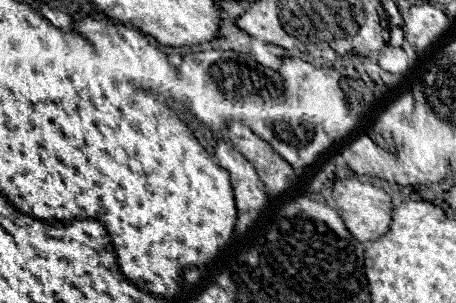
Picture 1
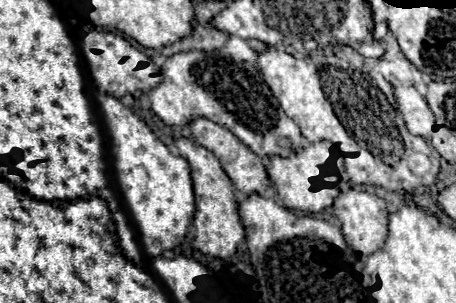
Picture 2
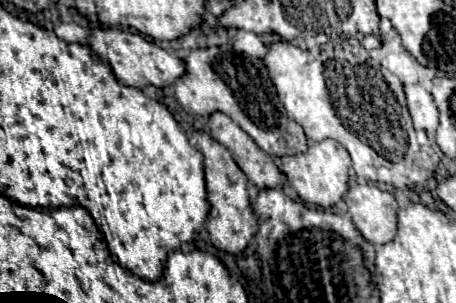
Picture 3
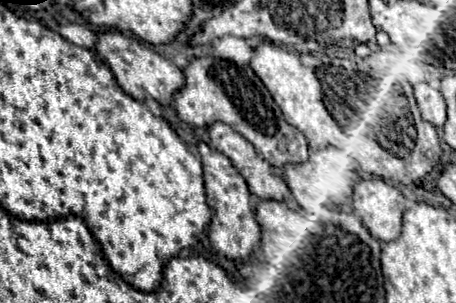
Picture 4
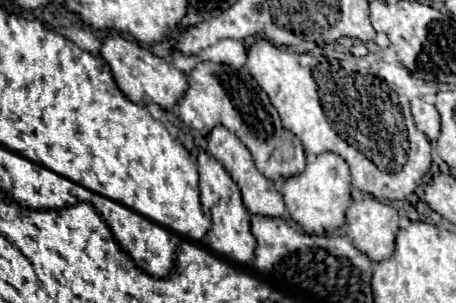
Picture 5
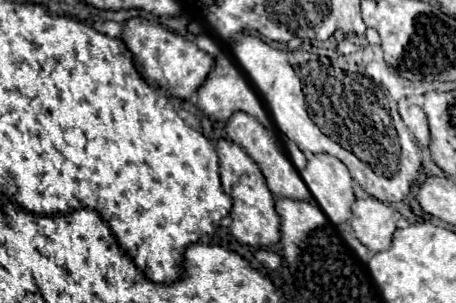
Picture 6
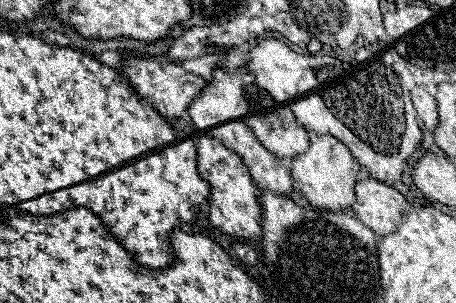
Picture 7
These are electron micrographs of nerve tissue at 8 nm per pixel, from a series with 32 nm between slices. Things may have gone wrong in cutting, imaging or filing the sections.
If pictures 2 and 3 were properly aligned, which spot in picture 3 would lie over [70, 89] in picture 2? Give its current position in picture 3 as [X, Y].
[48, 102]

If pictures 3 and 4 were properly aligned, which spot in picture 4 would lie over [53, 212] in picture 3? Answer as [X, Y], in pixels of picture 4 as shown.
[46, 223]

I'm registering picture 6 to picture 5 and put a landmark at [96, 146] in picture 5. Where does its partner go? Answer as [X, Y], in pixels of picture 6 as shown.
[110, 130]

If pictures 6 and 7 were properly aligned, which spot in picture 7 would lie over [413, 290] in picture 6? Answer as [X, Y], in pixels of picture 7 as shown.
[422, 275]

